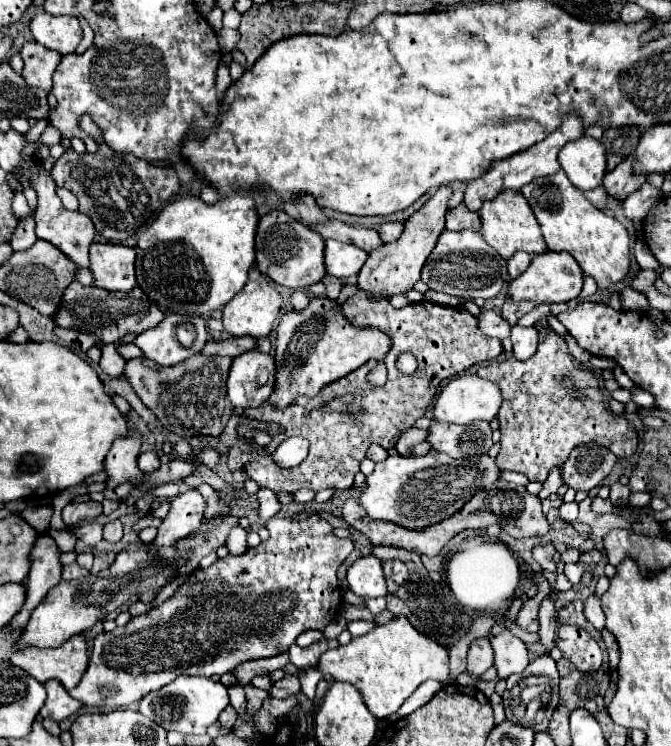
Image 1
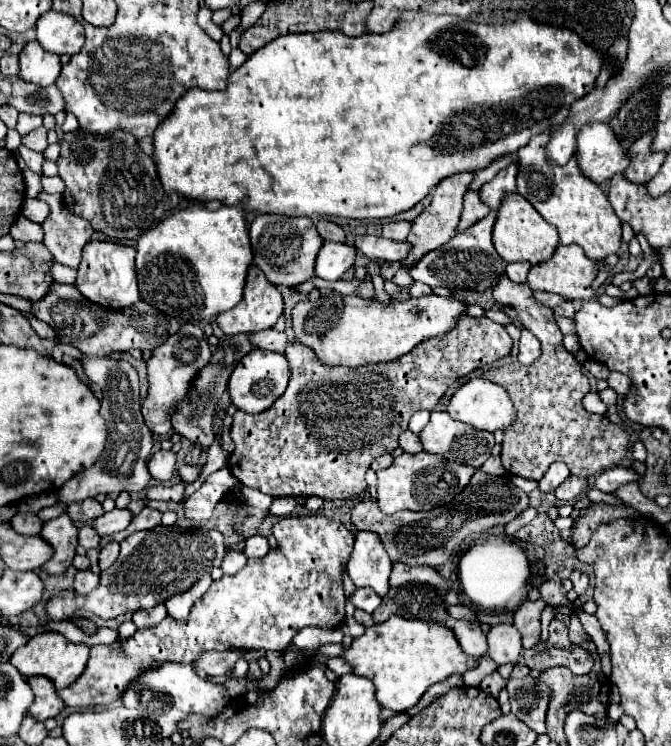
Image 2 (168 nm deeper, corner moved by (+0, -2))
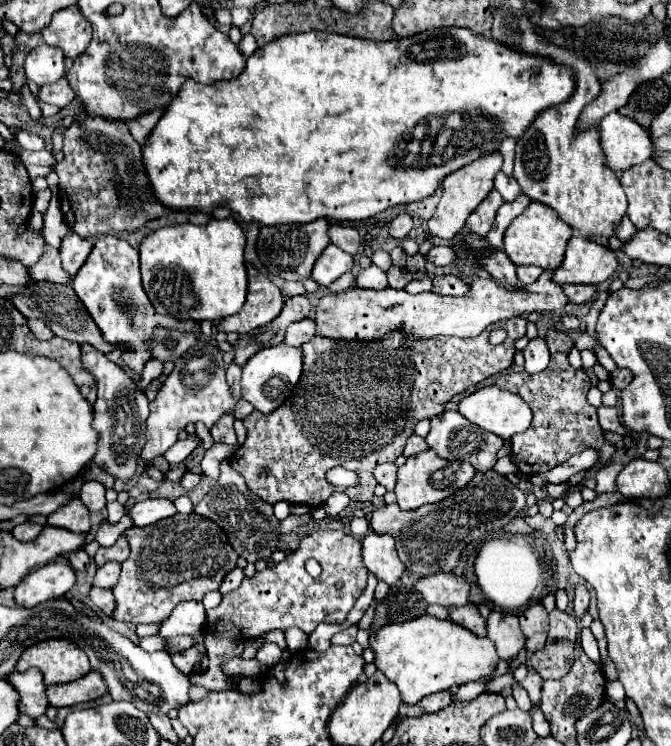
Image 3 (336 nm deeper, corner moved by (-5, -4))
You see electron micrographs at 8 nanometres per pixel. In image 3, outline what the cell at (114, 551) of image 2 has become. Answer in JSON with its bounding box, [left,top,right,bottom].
[94,561,120,589]

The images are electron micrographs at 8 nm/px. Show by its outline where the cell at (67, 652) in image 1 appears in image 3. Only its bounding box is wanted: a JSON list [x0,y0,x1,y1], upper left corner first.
[16,639,90,685]

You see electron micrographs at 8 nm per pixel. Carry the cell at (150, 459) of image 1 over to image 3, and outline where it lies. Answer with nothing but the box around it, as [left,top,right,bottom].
[164,433,200,465]

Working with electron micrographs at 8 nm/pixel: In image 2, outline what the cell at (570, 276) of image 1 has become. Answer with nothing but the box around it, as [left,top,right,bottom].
[527,245,597,301]

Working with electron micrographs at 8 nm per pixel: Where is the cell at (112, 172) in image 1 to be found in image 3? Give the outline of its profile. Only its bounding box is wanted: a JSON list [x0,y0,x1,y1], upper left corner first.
[54,117,170,239]

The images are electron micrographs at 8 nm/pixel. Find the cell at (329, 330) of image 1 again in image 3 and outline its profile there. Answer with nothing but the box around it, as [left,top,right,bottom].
[316,271,570,339]

